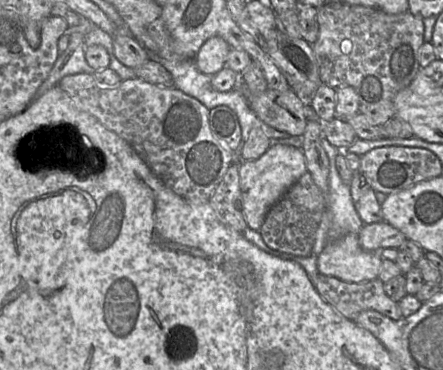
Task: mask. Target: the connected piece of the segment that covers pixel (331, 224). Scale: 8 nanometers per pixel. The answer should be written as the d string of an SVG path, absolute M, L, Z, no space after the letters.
M330 163L326 210L322 216L320 225L316 232L316 239L313 246L312 256L308 256L308 257L301 257L301 256L295 256L295 255L290 256L288 253L283 253L280 251L273 250L265 244L259 230L256 231L251 228L246 228L243 231L243 235L248 241L253 243L258 248L265 251L266 253L269 253L271 255L275 255L277 257L284 258L287 260L291 260L291 261L294 260L294 262L297 262L301 267L304 268L304 270L307 272L309 277L314 277L316 275L319 275L316 256L323 250L326 244L328 242L332 242L340 238L343 238L344 236L351 233L358 234L363 225L364 223L359 217L355 209L355 206L353 204L349 186L345 184L341 179L341 176L339 175L339 172L336 168L336 163Z

